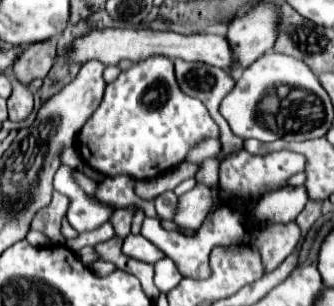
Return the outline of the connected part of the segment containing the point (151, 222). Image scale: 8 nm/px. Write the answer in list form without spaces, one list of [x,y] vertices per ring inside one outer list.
[[[213,206],[211,214],[205,218],[203,226],[197,230],[195,236],[183,236],[179,232],[165,230],[157,218],[145,218],[140,234],[143,234],[147,240],[151,240],[157,248],[161,248],[175,262],[175,266],[183,274],[183,278],[197,278],[197,280],[205,280],[207,274],[211,272],[209,270],[209,252],[215,246],[247,242],[251,236],[243,224],[243,218],[227,206]]]

